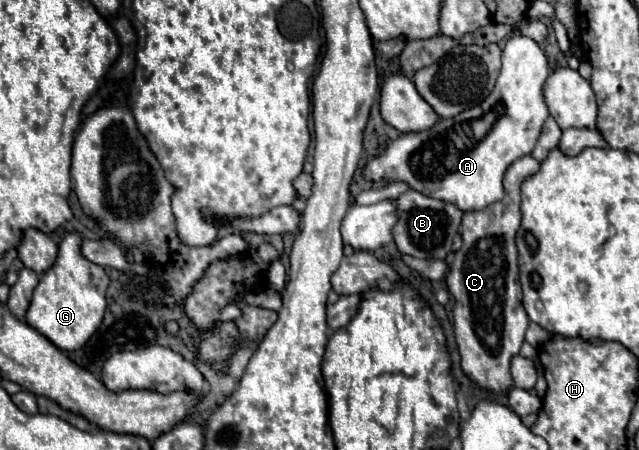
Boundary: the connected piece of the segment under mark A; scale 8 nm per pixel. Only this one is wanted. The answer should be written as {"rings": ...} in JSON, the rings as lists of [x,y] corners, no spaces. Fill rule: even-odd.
{"rings":[[[528,36],[508,38],[502,50],[500,76],[482,104],[464,110],[454,118],[438,120],[428,130],[400,134],[384,152],[366,160],[362,178],[366,182],[406,182],[414,190],[430,186],[424,190],[428,196],[452,204],[464,214],[484,210],[488,204],[502,200],[502,178],[506,168],[516,158],[534,150],[540,128],[548,118],[548,108],[542,98],[542,84],[548,74],[548,58],[540,44]],[[478,120],[490,122],[486,134],[480,138],[474,134],[474,124]]]}

